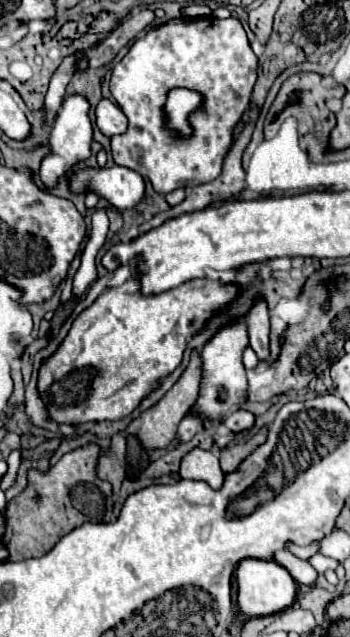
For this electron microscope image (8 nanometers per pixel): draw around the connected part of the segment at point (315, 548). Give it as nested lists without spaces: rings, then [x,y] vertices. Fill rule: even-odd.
[[[313,542],[311,546],[305,546],[305,548],[301,548],[301,546],[295,546],[295,544],[287,544],[287,550],[291,550],[295,556],[299,556],[299,558],[307,560],[311,554],[319,552],[319,542]]]

